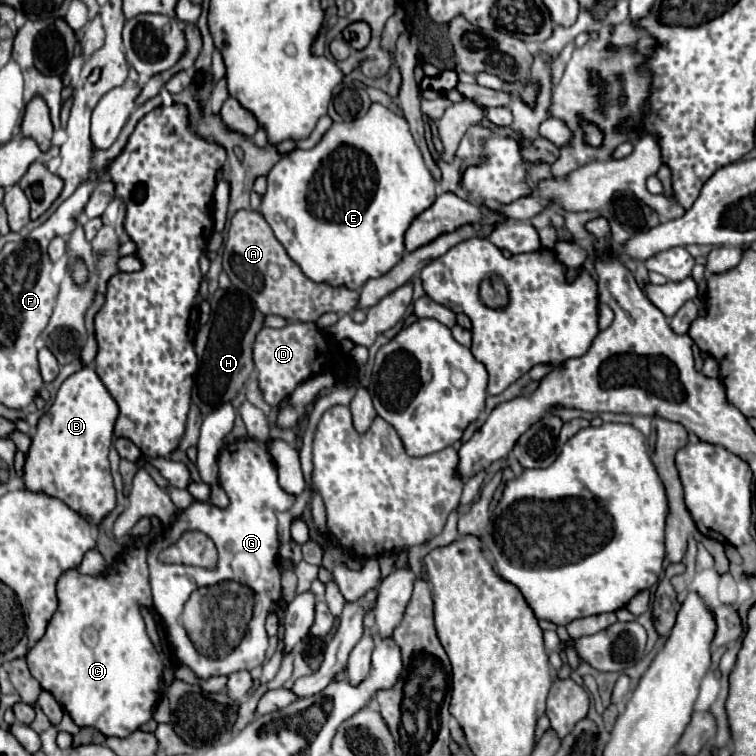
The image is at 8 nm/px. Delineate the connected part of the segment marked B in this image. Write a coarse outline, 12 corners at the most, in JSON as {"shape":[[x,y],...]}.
{"shape":[[94,367],[38,421],[24,489],[96,527],[116,507],[118,405]]}

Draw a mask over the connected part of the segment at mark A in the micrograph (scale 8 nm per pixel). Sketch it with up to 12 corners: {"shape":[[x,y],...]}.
{"shape":[[258,211],[232,217],[222,269],[264,315],[318,321],[358,291],[312,283]]}

